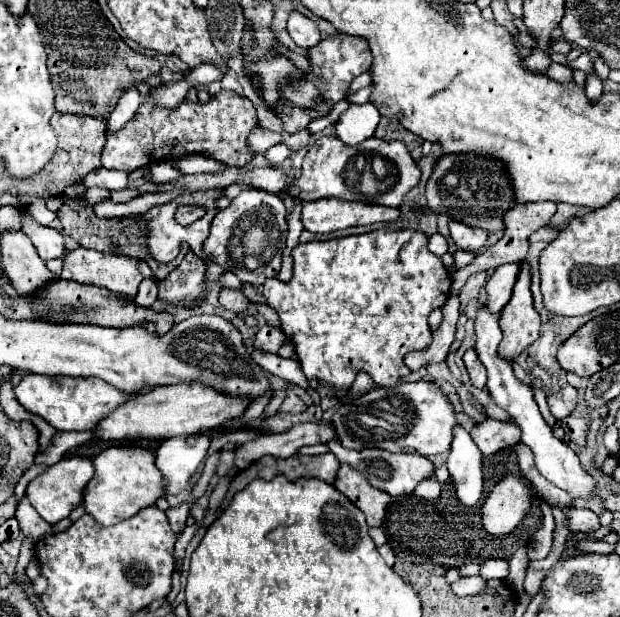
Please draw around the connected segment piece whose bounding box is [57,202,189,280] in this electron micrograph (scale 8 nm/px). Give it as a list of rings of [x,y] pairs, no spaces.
[[[65,202],[59,212],[57,212],[65,232],[83,248],[91,248],[91,250],[99,250],[99,252],[105,252],[105,254],[111,254],[111,244],[117,242],[119,248],[123,248],[123,256],[133,256],[133,258],[145,258],[145,262],[149,264],[149,268],[153,270],[153,278],[155,280],[163,280],[175,266],[179,266],[179,262],[183,260],[183,256],[189,252],[189,246],[183,244],[181,252],[179,252],[179,258],[175,258],[173,262],[169,264],[159,264],[159,262],[153,262],[153,258],[149,258],[147,250],[145,250],[145,224],[133,216],[133,218],[107,218],[107,220],[101,220],[101,218],[95,218],[93,214],[93,208],[91,206],[83,206],[83,204],[69,204]]]

